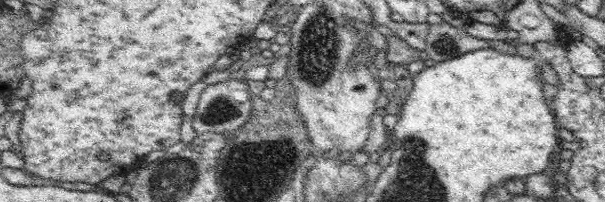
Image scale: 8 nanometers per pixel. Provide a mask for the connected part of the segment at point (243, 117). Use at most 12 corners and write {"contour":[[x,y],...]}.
{"contour":[[244,81],[207,85],[197,134],[233,134],[250,121]]}

